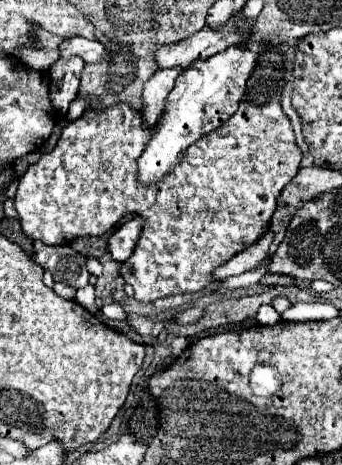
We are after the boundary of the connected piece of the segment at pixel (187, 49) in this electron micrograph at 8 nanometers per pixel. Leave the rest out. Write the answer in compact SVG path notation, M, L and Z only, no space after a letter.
M234 17L220 29L204 27L202 31L198 31L182 41L168 43L168 45L162 45L160 49L156 49L156 53L154 53L156 71L172 69L172 67L180 67L184 71L194 61L208 59L214 53L228 49L230 45L238 45L238 41L242 41L242 37L238 37L238 33L234 33Z

